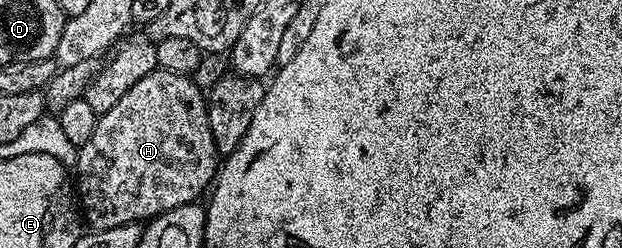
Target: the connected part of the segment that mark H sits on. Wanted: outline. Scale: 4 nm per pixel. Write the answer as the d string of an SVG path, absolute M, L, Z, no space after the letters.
M161 68L153 70L144 80L137 82L133 88L120 99L108 112L104 112L99 117L96 124L96 132L92 132L92 137L84 145L77 147L76 169L78 168L78 182L76 178L76 198L80 203L80 214L85 225L90 230L103 230L104 228L116 228L129 222L145 223L147 220L157 218L159 214L168 212L172 208L188 206L199 201L198 197L207 193L208 187L213 183L220 169L220 155L216 144L212 140L212 128L208 120L208 98L200 87L194 83L193 77L168 72Z

